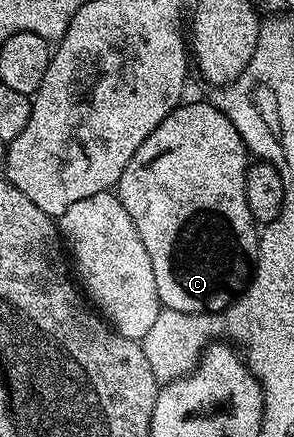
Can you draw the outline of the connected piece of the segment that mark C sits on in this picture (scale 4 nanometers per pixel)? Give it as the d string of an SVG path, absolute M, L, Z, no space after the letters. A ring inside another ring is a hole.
M182 102L180 107L174 109L135 149L135 157L127 161L123 169L123 177L117 182L115 194L121 199L123 209L127 209L127 217L135 221L135 229L139 229L139 241L143 241L143 249L147 249L147 257L151 257L151 273L155 273L155 285L159 293L162 308L178 311L179 313L195 313L203 315L225 310L238 295L244 292L253 278L253 268L257 257L257 241L259 238L259 224L253 220L251 209L247 209L247 195L245 189L245 170L251 162L251 156L245 149L240 133L231 125L231 121L212 102L189 103Z

